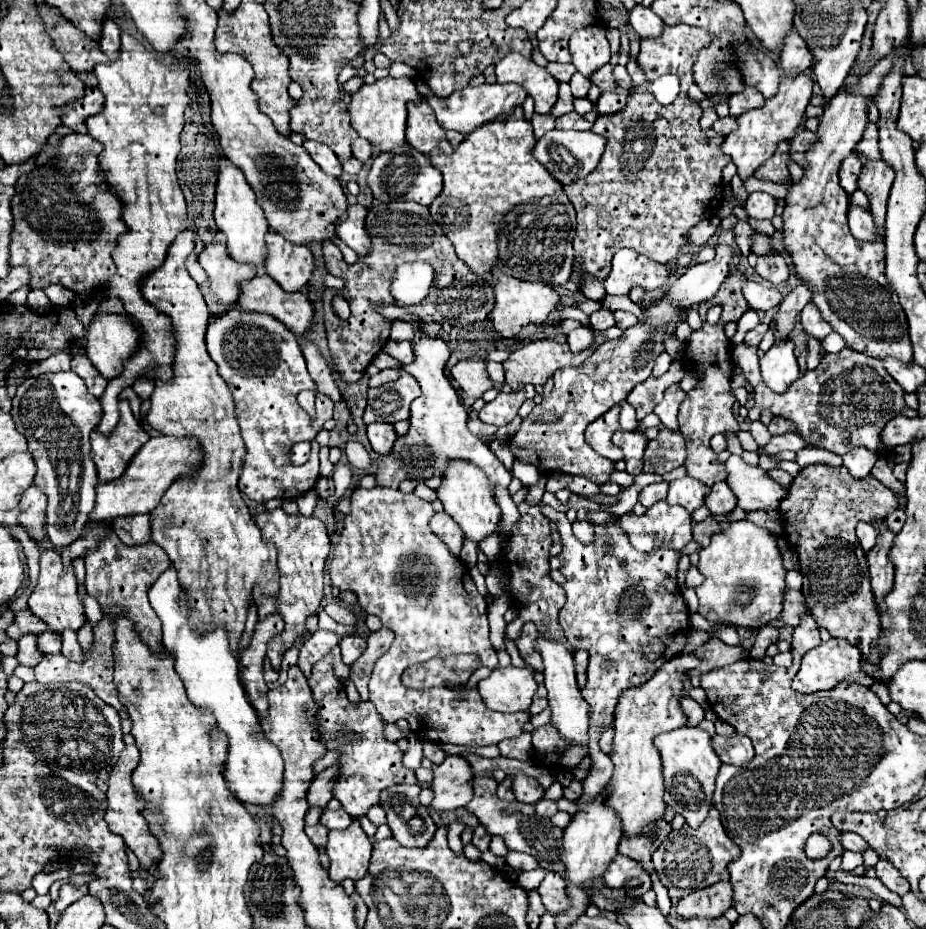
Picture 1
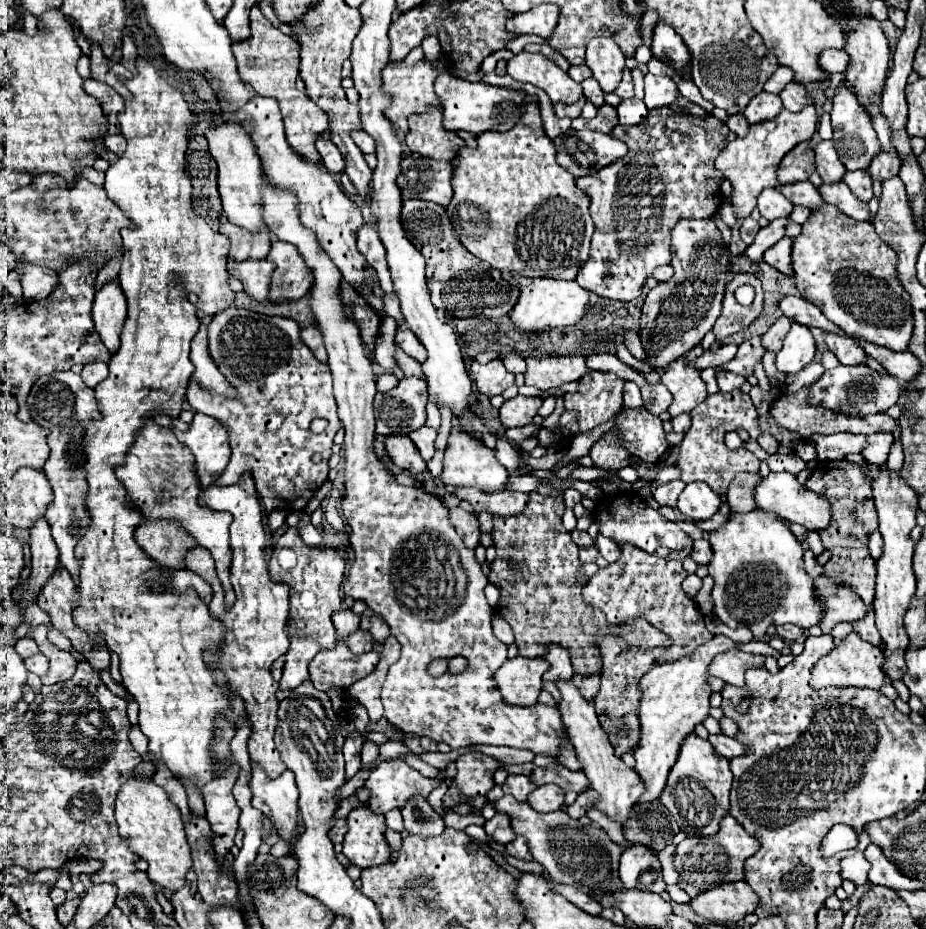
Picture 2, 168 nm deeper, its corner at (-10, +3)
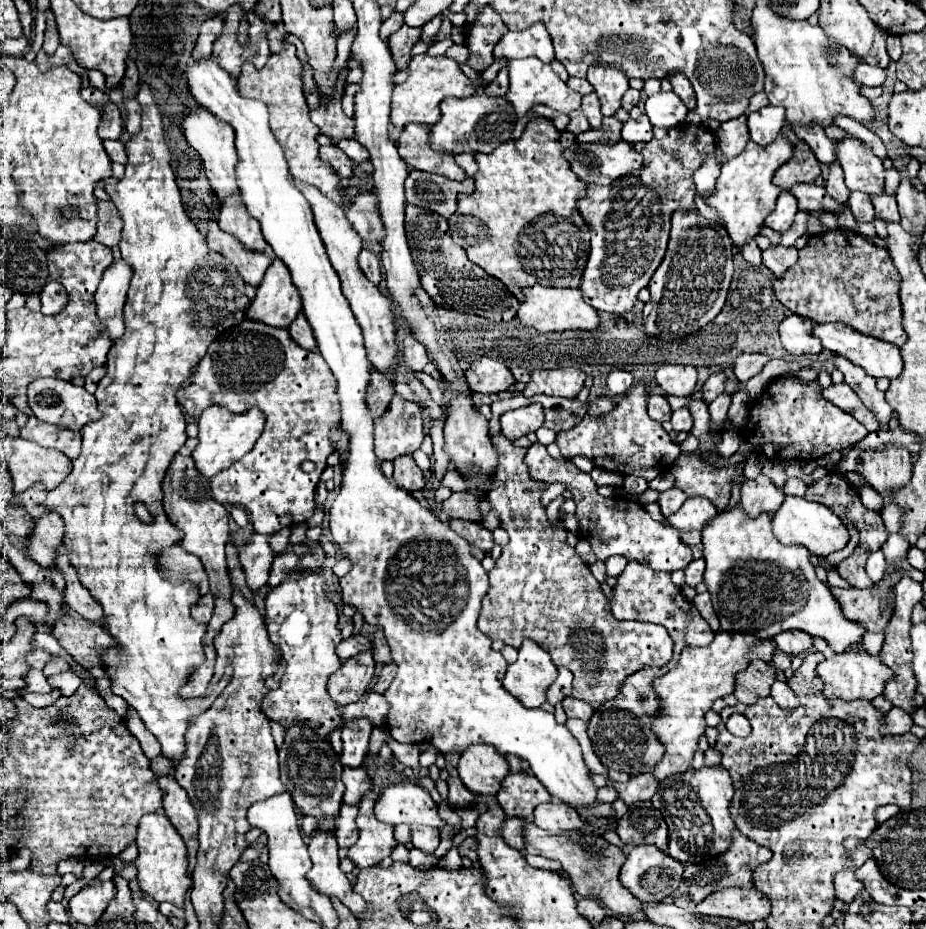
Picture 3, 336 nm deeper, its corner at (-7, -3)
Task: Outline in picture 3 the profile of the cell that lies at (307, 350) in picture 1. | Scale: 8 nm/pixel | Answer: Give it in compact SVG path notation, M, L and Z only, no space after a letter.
M303 312L295 318L295 322L291 322L289 334L291 334L291 338L293 338L301 348L305 348L305 350L315 350L315 348L317 348L313 330L311 330L307 318L303 316Z

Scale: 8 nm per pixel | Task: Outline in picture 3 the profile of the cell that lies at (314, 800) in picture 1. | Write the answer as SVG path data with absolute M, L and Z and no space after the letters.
M349 720L345 722L343 728L343 752L339 756L341 764L347 768L359 768L367 756L367 744L369 744L369 734L373 726L369 720Z

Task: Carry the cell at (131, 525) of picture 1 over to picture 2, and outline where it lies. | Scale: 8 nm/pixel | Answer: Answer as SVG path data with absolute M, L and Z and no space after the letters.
M146 520L136 530L136 542L142 550L146 550L146 554L152 560L172 570L184 570L186 552L196 548L196 542L190 536L186 536L186 532L182 532L182 528L176 522L170 520Z

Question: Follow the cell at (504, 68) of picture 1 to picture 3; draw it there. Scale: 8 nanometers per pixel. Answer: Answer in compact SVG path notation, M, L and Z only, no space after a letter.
M523 58L523 60L511 60L509 62L509 90L505 98L513 104L517 116L525 116L525 112L535 104L547 104L557 112L569 114L577 108L581 108L581 94L571 90L553 70L549 64L543 64L537 58Z

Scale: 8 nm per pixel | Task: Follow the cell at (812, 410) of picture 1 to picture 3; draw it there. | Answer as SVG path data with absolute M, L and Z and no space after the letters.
M847 382L831 384L829 388L823 390L823 398L829 400L831 404L835 404L837 408L841 408L843 412L849 412L851 416L855 416L869 432L877 432L879 424L877 424L875 416L871 414L871 410L867 410L863 406L859 396L851 390L851 386L847 386Z

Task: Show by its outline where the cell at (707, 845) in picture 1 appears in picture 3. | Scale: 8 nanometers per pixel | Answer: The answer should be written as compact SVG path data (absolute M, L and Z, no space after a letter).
M733 830L731 848L727 852L719 854L719 858L711 858L711 860L701 862L701 864L683 862L683 882L687 884L689 900L693 904L699 904L709 894L713 894L717 890L723 890L723 888L731 888L731 886L737 886L737 888L753 888L753 882L751 882L753 868L759 866L759 864L763 864L763 862L767 862L769 858L771 858L771 850L769 848L755 844L753 840L749 840L743 834L739 834L737 830Z

